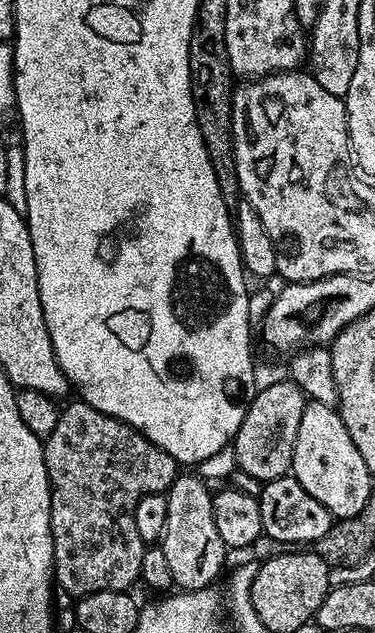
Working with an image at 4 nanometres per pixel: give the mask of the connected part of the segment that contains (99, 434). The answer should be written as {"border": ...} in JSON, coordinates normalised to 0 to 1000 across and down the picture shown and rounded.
{"border":[[[211,629],[195,630],[195,638],[171,638],[160,648],[155,660],[155,673],[144,673],[144,686],[133,686],[133,692],[117,697],[117,728],[123,730],[123,742],[128,744],[128,766],[139,769],[139,804],[133,806],[133,831],[139,833],[139,855],[144,856],[144,916],[176,940],[189,945],[211,945],[237,942],[240,938],[261,938],[264,935],[341,935],[352,932],[360,923],[376,915],[373,902],[379,900],[379,882],[389,867],[384,852],[368,844],[368,825],[363,823],[363,801],[368,793],[379,793],[379,787],[392,784],[424,784],[445,779],[448,769],[469,760],[475,750],[475,735],[467,724],[453,717],[443,717],[443,711],[432,711],[421,705],[411,705],[411,698],[400,698],[368,679],[357,679],[336,667],[325,667],[301,657],[272,654],[272,648],[251,648],[251,641],[240,641],[224,632]]]}

